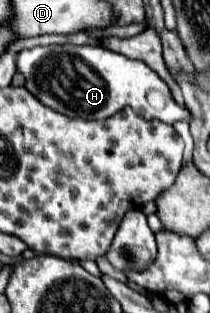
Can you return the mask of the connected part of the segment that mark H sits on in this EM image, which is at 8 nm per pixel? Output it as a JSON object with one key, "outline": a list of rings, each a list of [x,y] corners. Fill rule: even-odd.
{"outline":[[[52,44],[26,48],[16,56],[16,72],[24,76],[24,88],[44,106],[70,118],[104,120],[114,116],[124,106],[132,106],[132,110],[144,120],[160,120],[164,124],[192,120],[188,108],[174,100],[168,84],[154,70],[150,70],[150,66],[146,66],[142,60],[132,60],[100,44]],[[54,88],[62,88],[64,94],[56,94]]]}

